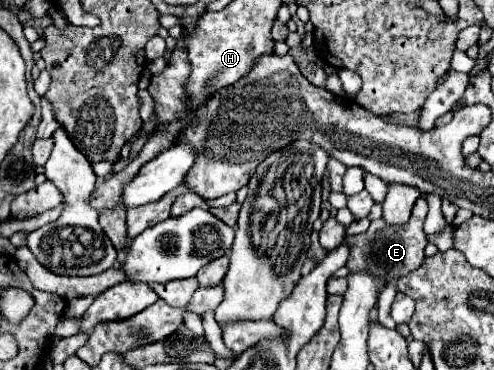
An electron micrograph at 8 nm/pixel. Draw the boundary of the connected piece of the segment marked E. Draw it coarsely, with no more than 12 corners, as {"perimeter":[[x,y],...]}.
{"perimeter":[[427,201],[403,229],[383,219],[351,241],[349,271],[385,281],[417,269],[425,255]]}

